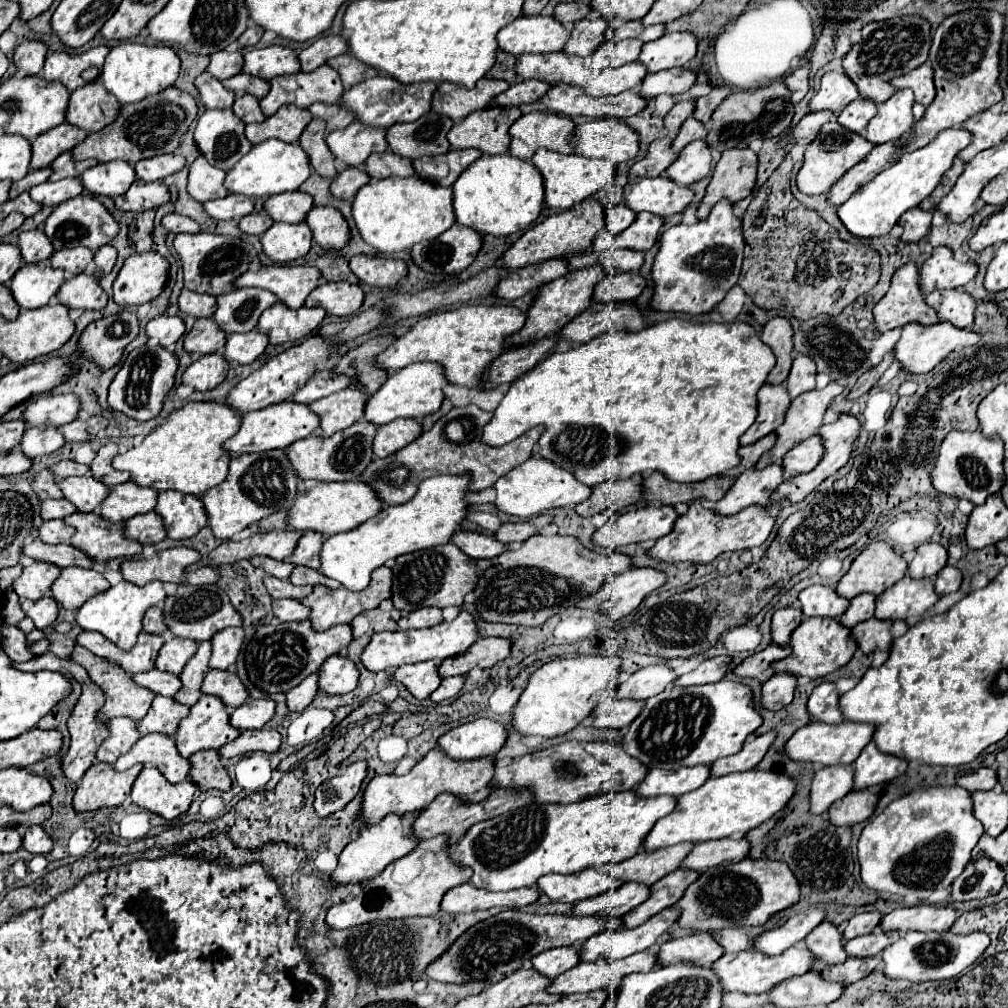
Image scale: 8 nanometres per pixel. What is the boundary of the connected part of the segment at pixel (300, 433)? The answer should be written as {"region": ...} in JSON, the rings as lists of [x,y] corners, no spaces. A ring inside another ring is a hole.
{"region":[[[283,401],[283,403],[277,403],[277,405],[269,405],[269,407],[261,409],[261,411],[245,413],[243,419],[241,419],[239,431],[231,439],[225,441],[223,449],[229,455],[285,449],[293,441],[299,441],[299,439],[305,439],[305,437],[317,433],[317,429],[319,429],[319,417],[307,405],[293,403],[293,401]]]}

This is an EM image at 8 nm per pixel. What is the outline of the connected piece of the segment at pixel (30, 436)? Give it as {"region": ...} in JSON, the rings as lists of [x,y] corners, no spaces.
{"region":[[[39,425],[39,427],[27,429],[23,435],[23,441],[21,441],[23,453],[31,459],[53,453],[53,451],[61,449],[63,445],[65,445],[65,439],[61,437],[59,429],[49,427],[49,425]]]}

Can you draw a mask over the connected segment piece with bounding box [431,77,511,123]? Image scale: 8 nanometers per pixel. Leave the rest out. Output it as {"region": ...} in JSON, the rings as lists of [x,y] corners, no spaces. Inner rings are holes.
{"region":[[[487,77],[477,81],[477,85],[473,89],[461,89],[461,85],[445,83],[445,85],[437,87],[431,109],[435,113],[443,113],[443,115],[451,117],[457,123],[457,121],[465,119],[469,113],[473,113],[481,107],[487,107],[493,101],[493,97],[497,97],[499,93],[503,93],[509,87],[511,85],[507,81],[487,79]]]}

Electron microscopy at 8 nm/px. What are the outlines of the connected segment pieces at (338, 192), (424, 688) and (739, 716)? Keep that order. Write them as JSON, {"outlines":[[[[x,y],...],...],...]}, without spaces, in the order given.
{"outlines":[[[[347,167],[347,169],[343,169],[343,171],[337,175],[337,179],[331,183],[331,193],[333,193],[333,197],[337,197],[337,199],[347,199],[347,201],[351,201],[351,199],[355,197],[357,189],[361,189],[369,179],[371,179],[371,177],[369,177],[365,171],[357,169],[357,167]]],[[[423,661],[413,665],[401,665],[395,671],[391,671],[391,679],[397,683],[403,683],[407,691],[415,699],[427,699],[441,683],[439,677],[439,665],[435,661]]],[[[735,681],[711,685],[667,687],[663,693],[645,701],[641,715],[629,725],[623,747],[649,769],[681,769],[713,763],[741,751],[745,739],[761,727],[763,719],[753,703],[753,689]]]]}

